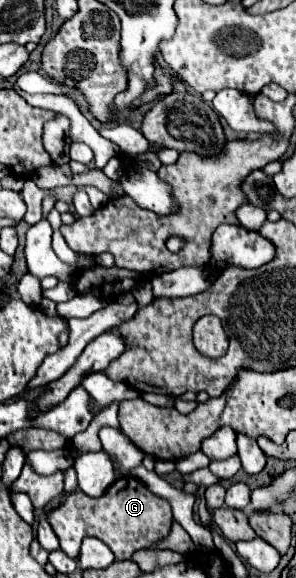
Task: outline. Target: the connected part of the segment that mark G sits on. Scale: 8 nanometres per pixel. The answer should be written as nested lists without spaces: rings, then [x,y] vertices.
[[[122,476],[100,498],[90,498],[82,490],[72,492],[62,506],[48,514],[48,522],[60,540],[60,548],[70,558],[78,558],[82,540],[94,536],[114,552],[116,560],[128,560],[136,550],[148,548],[170,534],[172,510],[168,500],[152,494],[144,482],[132,476]]]

